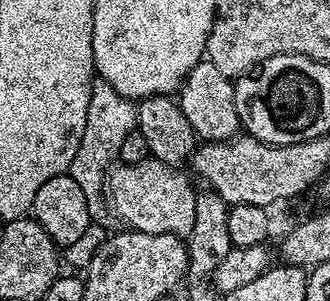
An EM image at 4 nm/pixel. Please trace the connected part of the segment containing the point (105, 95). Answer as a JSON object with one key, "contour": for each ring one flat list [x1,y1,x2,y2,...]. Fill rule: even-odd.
{"contour":[[96,78,91,84,89,93,89,113,85,117,85,133,81,137,81,145,77,149,77,157,73,157,70,174,77,185,81,185,81,193,89,201,89,213,92,220,103,221,109,215,105,206,105,184,113,164,119,158,119,150,125,137,136,128,137,107,132,100,121,97,113,85,104,79]]}

